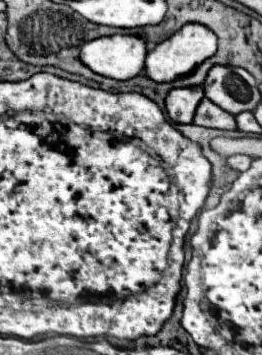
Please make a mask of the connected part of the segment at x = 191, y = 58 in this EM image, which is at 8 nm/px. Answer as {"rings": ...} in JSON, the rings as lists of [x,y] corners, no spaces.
{"rings":[[[192,22],[188,26],[182,26],[176,30],[170,38],[156,44],[146,58],[146,74],[156,82],[170,82],[182,74],[192,72],[198,64],[202,64],[206,58],[210,58],[216,52],[216,34],[208,30],[208,26],[200,26],[198,22]]]}

